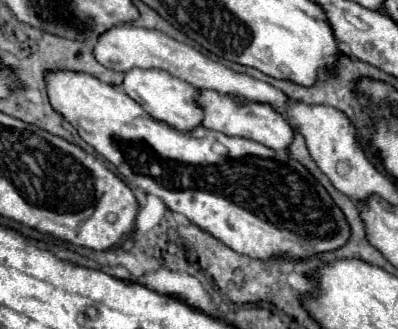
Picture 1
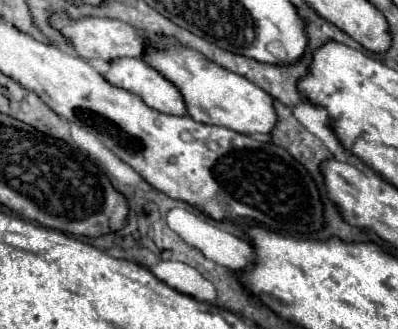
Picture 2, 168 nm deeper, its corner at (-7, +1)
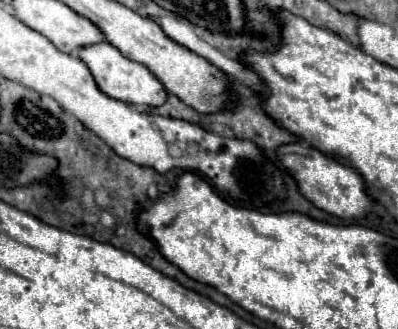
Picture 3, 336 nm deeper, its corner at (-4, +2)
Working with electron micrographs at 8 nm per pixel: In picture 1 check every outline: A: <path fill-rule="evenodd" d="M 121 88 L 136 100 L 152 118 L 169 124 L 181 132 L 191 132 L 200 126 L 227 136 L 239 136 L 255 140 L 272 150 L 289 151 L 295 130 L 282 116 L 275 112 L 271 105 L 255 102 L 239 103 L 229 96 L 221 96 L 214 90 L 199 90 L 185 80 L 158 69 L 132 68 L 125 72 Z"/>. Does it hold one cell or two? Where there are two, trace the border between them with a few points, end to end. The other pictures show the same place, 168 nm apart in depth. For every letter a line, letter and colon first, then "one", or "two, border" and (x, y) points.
A: two, border (201, 90), (197, 98), (197, 104), (203, 112), (202, 125)

